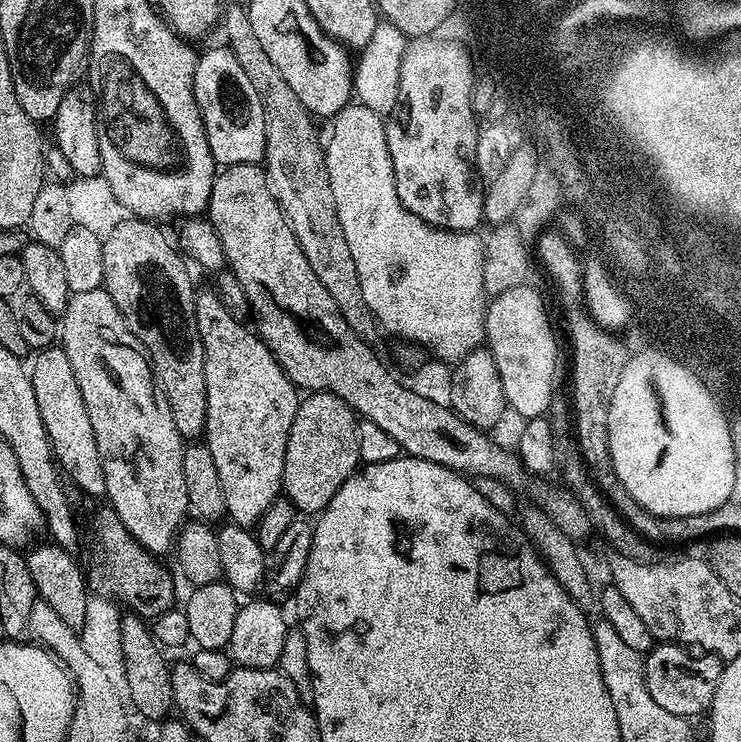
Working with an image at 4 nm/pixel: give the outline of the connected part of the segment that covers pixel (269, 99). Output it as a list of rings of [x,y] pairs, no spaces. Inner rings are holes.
[[[241,1],[225,5],[222,28],[223,24],[227,47],[245,71],[246,78],[253,83],[262,102],[267,140],[264,169],[272,193],[279,202],[300,249],[306,254],[311,270],[329,291],[343,320],[358,338],[362,338],[367,344],[377,345],[382,328],[362,298],[357,267],[338,222],[333,188],[328,176],[327,155],[314,130],[315,121],[308,109],[302,106],[294,90],[290,89],[290,84],[278,73],[274,62],[267,57],[266,50],[255,37],[254,26],[251,25],[247,9]]]

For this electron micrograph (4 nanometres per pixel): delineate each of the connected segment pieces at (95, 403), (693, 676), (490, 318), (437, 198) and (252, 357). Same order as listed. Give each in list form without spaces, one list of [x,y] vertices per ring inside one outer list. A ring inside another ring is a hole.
[[[102,286],[94,290],[82,290],[74,292],[68,299],[68,305],[62,317],[62,323],[58,328],[58,340],[64,349],[66,358],[70,358],[70,366],[74,370],[74,378],[78,378],[78,390],[82,390],[82,402],[86,402],[86,414],[90,414],[90,426],[94,426],[94,442],[98,442],[98,454],[102,458],[102,470],[106,474],[106,500],[107,503],[122,518],[122,526],[130,530],[130,534],[143,546],[147,552],[161,554],[171,553],[180,535],[180,529],[186,523],[184,515],[189,514],[187,490],[182,472],[185,437],[174,426],[174,418],[170,414],[170,406],[164,397],[164,391],[157,385],[156,378],[152,374],[152,364],[148,361],[148,352],[140,344],[138,337],[130,330],[130,326],[122,318],[118,306],[114,306],[114,298]]]
[[[676,642],[657,643],[652,651],[644,656],[644,681],[646,682],[646,692],[650,694],[650,698],[654,698],[654,702],[658,702],[658,706],[662,706],[662,710],[675,716],[693,718],[692,716],[700,716],[703,712],[705,715],[711,709],[714,694],[718,690],[718,682],[722,678],[725,661],[721,660],[719,656],[711,654],[691,656],[688,652],[691,651],[685,650]]]
[[[528,287],[511,288],[491,297],[484,313],[486,347],[498,366],[507,407],[525,418],[549,411],[552,387],[556,384],[556,336],[543,298]]]
[[[417,39],[404,51],[400,98],[393,120],[387,121],[384,130],[386,146],[402,206],[433,228],[470,232],[482,224],[486,203],[476,167],[476,112],[472,109],[474,60],[462,45],[438,39]]]
[[[197,291],[196,321],[204,347],[206,378],[203,439],[218,470],[227,519],[251,529],[281,495],[288,431],[301,397],[260,336],[239,324],[214,293]]]

